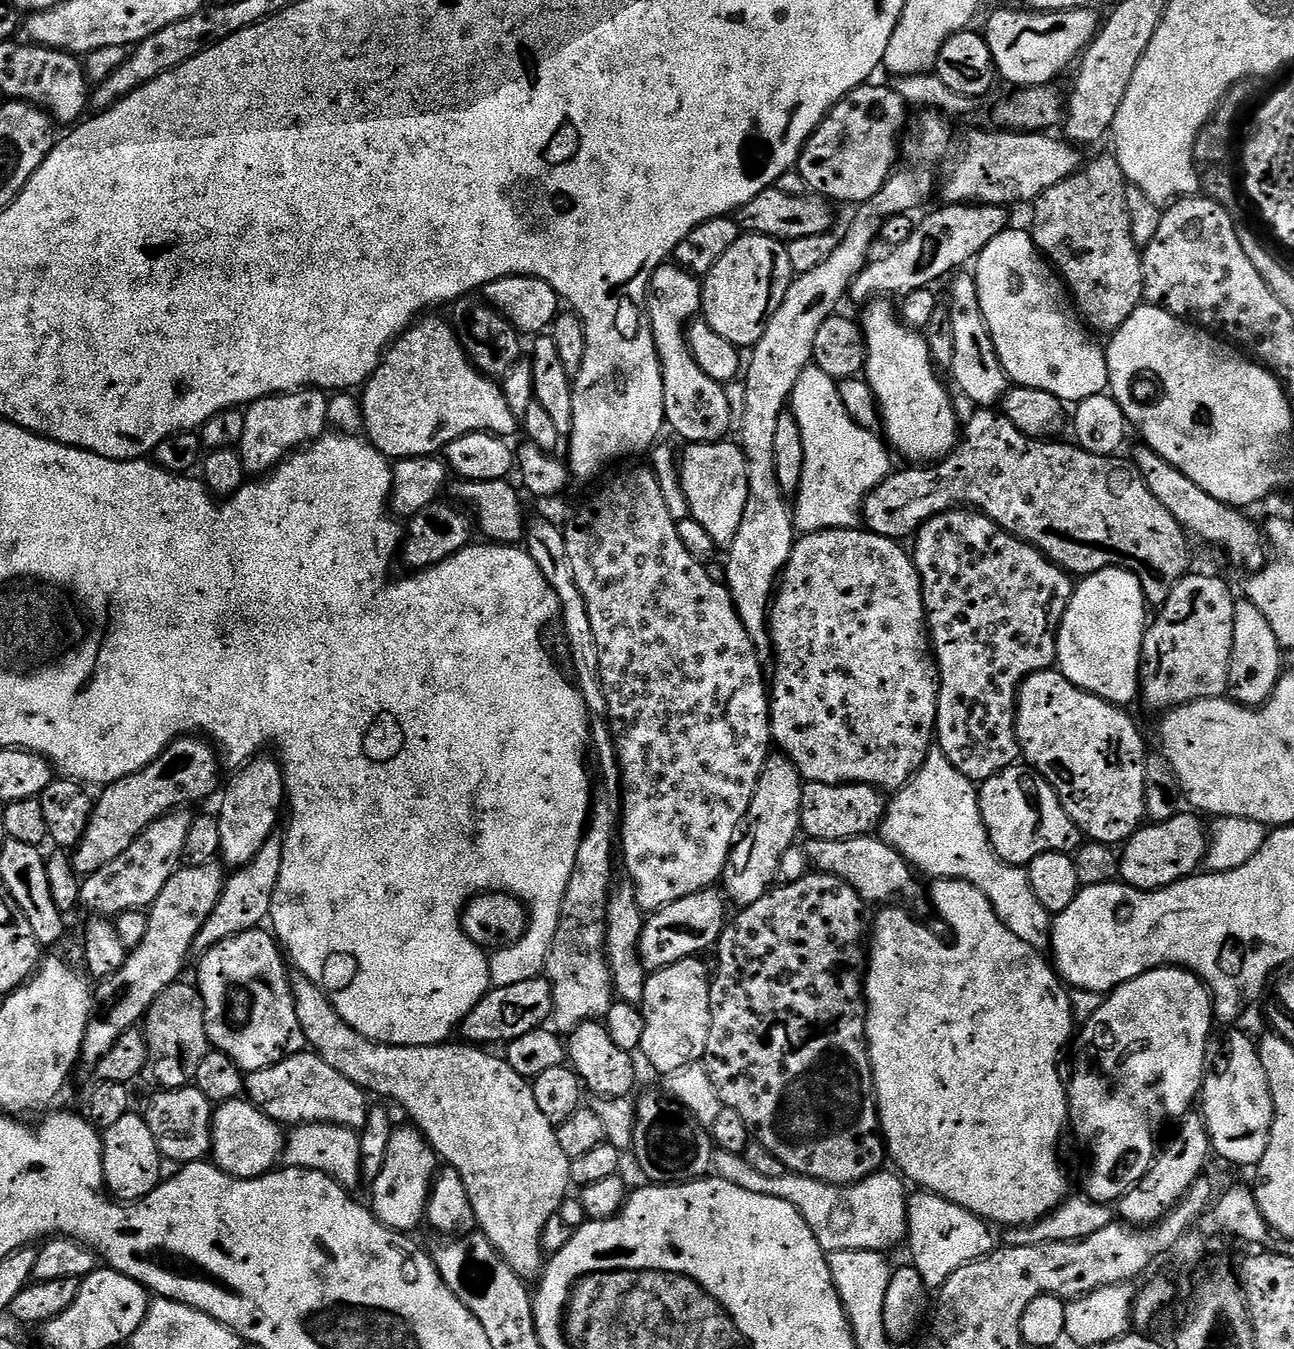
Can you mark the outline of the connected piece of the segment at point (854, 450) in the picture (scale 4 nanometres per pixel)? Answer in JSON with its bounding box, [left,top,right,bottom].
[790,366,890,534]

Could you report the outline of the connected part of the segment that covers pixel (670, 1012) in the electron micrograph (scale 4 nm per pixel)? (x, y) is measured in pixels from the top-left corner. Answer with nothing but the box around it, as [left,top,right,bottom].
[638,956,712,1074]

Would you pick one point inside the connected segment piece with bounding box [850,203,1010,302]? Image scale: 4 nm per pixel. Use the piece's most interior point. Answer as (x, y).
(955, 235)

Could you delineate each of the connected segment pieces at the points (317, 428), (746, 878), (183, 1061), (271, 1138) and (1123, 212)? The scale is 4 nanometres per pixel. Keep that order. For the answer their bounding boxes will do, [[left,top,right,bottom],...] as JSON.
[[238,388,330,478],[722,754,805,909],[142,980,211,1085],[211,1099,285,1180],[1030,154,1144,333]]

